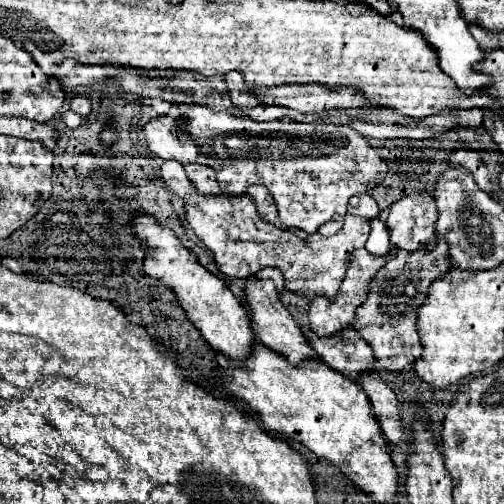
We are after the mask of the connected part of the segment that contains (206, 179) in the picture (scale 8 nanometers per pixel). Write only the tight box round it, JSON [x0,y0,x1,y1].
[185,164,221,194]

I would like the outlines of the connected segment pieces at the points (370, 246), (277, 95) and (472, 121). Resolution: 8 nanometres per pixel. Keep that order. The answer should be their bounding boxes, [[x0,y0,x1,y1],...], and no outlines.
[[365,218,391,256],[253,84,371,114],[458,109,484,127]]

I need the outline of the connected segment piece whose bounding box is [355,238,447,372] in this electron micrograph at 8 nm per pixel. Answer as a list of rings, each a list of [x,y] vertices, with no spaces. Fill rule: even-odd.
[[[437,238],[431,250],[397,250],[387,264],[369,282],[367,300],[355,314],[355,328],[371,346],[373,356],[385,370],[405,370],[421,356],[421,340],[417,334],[417,308],[425,302],[429,286],[447,270],[447,242]]]

